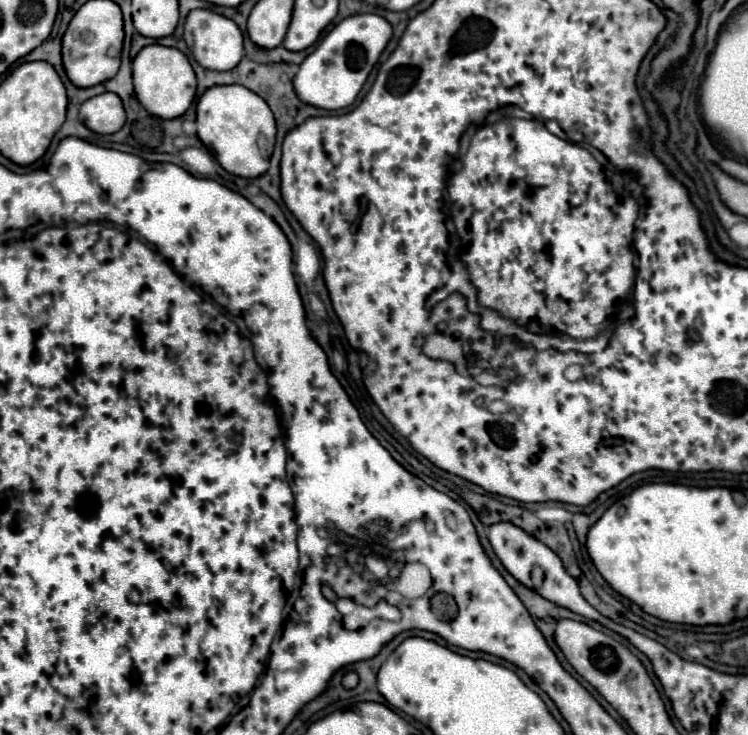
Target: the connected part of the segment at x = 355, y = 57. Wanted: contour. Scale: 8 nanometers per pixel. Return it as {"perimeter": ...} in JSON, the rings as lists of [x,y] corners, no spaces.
{"perimeter":[[[356,14],[344,18],[332,32],[318,44],[318,48],[300,64],[294,76],[296,96],[310,106],[324,110],[340,110],[354,104],[370,70],[378,62],[382,50],[392,36],[392,26],[376,14]]]}

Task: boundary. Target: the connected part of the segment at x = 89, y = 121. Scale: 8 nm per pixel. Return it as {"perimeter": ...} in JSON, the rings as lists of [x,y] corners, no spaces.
{"perimeter":[[[104,92],[80,106],[80,120],[96,134],[114,134],[126,122],[126,112],[114,92]]]}

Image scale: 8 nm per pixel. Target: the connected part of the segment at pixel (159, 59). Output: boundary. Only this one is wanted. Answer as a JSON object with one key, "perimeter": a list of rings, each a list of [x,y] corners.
{"perimeter":[[[160,44],[146,46],[138,52],[132,64],[132,74],[134,74],[134,90],[140,100],[140,104],[158,118],[172,120],[180,118],[192,104],[196,96],[196,74],[188,62],[188,58],[176,50],[176,48],[166,48]]]}

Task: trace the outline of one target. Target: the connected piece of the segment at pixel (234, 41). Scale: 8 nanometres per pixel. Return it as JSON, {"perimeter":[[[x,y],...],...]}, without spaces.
{"perimeter":[[[194,10],[188,14],[184,24],[184,40],[194,60],[208,70],[232,70],[244,56],[244,48],[242,48],[244,38],[236,22],[212,10]]]}

